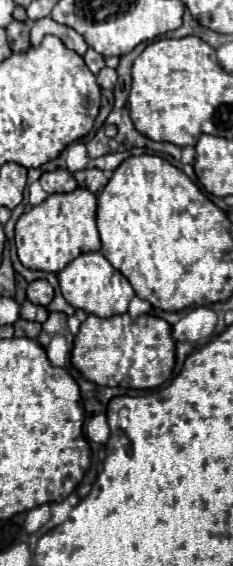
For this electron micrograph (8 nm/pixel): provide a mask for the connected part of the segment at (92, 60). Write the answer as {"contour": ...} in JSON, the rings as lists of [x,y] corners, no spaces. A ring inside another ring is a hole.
{"contour":[[[89,48],[89,50],[85,52],[83,60],[85,60],[85,64],[89,66],[89,70],[91,70],[93,74],[99,74],[99,70],[105,66],[105,58],[103,58],[101,54],[97,54],[93,48]]]}

